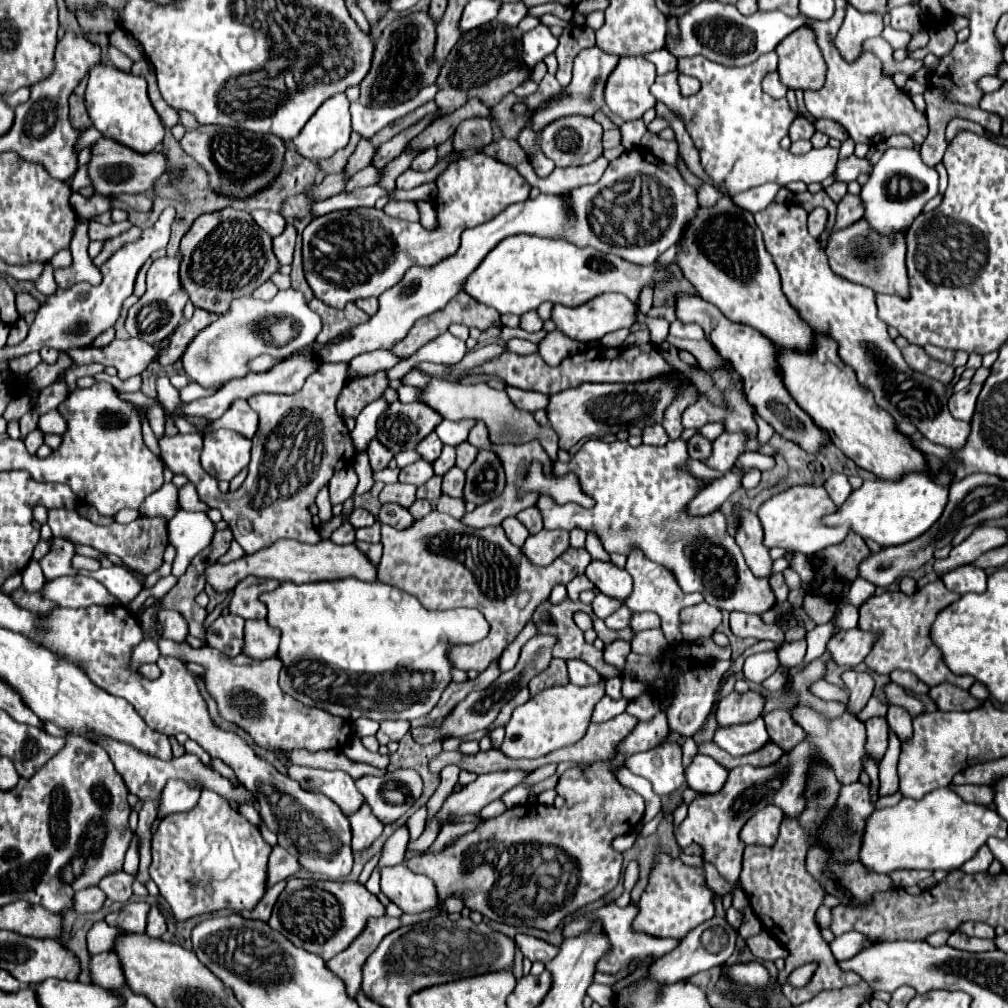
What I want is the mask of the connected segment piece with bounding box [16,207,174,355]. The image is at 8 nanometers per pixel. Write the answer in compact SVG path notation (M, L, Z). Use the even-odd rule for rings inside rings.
M168 207L160 219L142 231L140 239L124 243L102 267L102 283L100 285L88 285L88 283L76 283L68 289L58 287L54 295L46 297L42 307L36 311L36 319L30 325L28 337L18 345L18 355L26 355L30 351L40 351L42 347L54 347L58 351L68 347L90 347L92 341L112 327L122 311L122 303L134 293L134 281L140 271L140 267L148 261L148 257L168 245L170 237L170 223L174 219L174 209Z

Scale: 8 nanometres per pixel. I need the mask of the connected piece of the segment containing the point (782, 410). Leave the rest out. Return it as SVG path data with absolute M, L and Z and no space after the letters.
M678 293L676 295L676 317L682 323L698 323L704 329L706 339L714 345L714 349L734 365L736 373L740 373L740 377L744 381L744 393L746 393L748 403L752 407L756 407L758 415L764 421L768 421L776 433L780 433L782 437L786 437L790 441L796 441L798 445L804 445L804 449L816 449L816 445L820 445L820 441L828 441L828 435L814 425L814 421L808 417L808 413L804 413L798 407L798 403L792 399L792 395L784 387L782 377L778 373L776 359L774 359L776 347L768 337L764 337L762 333L758 333L756 329L752 329L748 325L732 323L730 319L726 319L720 313L720 309L706 303L698 295Z

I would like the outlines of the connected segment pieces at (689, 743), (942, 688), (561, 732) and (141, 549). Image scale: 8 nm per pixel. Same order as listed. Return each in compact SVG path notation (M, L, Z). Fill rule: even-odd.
M686 739L682 741L682 752L683 752L683 768L687 768L692 763L692 757L698 753L698 747L694 745L694 739Z
M940 683L930 689L928 693L940 711L972 711L982 707L982 701L972 697L968 691L952 685L952 683Z
M604 679L594 687L548 687L530 697L524 705L518 705L506 723L506 737L500 751L512 759L536 759L556 749L574 745L580 741L590 725L594 705L604 697Z
M50 509L48 511L48 525L54 537L66 537L74 545L90 545L98 551L106 551L108 555L118 555L126 565L140 573L152 573L162 565L162 553L166 549L166 521L160 517L140 517L130 525L112 523L108 527L100 527L82 519L76 511L68 509Z

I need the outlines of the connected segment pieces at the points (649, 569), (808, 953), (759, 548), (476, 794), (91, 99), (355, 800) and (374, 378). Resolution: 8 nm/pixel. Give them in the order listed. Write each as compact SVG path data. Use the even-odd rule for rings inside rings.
M638 549L630 553L628 563L626 563L626 571L630 573L630 577L634 579L634 591L625 601L632 611L640 613L640 611L654 611L660 615L662 619L662 631L664 637L668 639L670 645L678 645L674 641L682 641L682 633L680 633L680 611L684 607L692 607L704 601L704 597L700 593L684 593L680 587L676 587L676 581L672 577L672 573L668 573L668 569L664 569L662 565L656 565L654 561L648 561Z
M796 817L784 819L780 827L780 837L772 847L764 847L764 845L746 847L744 869L740 873L740 883L752 905L752 911L762 921L764 929L772 933L790 953L786 957L784 971L780 971L778 975L778 981L780 981L782 993L792 1005L802 1005L820 991L842 989L844 985L854 985L856 981L860 981L856 973L846 973L838 967L838 961L832 957L828 943L820 935L820 927L816 923L816 911L828 893L806 871L806 853L812 847L812 843L814 843L812 833L808 833L798 823ZM806 963L818 965L812 979L804 987L792 987L788 983L788 975Z
M736 507L736 513L740 517L740 529L736 533L736 543L740 545L748 567L752 569L756 577L770 579L772 577L772 557L768 555L768 547L764 547L762 543L764 531L762 531L760 519L742 507Z
M520 769L480 775L474 783L470 783L464 789L450 795L446 799L442 811L438 813L438 817L442 819L442 823L446 823L450 813L454 813L458 817L460 815L474 815L490 801L500 799L508 789L520 785L526 777L528 777L528 771L520 771Z
M110 63L96 65L94 69L90 69L90 77L88 77L86 109L88 109L90 121L102 133L102 137L114 139L142 155L150 153L162 145L166 129L148 99L144 77L124 73Z
M290 765L288 775L294 777L294 781L298 781L302 789L322 793L328 799L332 799L346 815L354 813L354 809L360 809L360 805L364 803L364 797L360 797L354 779L344 771L324 771Z
M376 373L370 377L348 381L348 387L342 389L338 403L336 403L340 417L358 417L358 413L368 403L378 399L386 387L388 387L388 381L386 381L384 373Z

